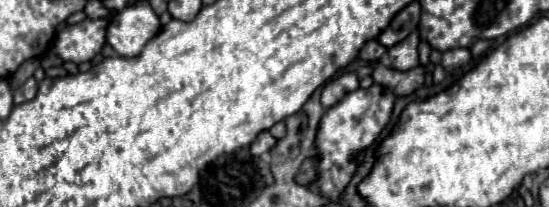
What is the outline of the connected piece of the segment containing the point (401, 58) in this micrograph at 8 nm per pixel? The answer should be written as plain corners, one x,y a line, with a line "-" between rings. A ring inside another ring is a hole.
414,31
400,45
394,45
392,49
388,49
392,69
396,69
396,71
414,69
418,65
418,43
420,43
418,31

